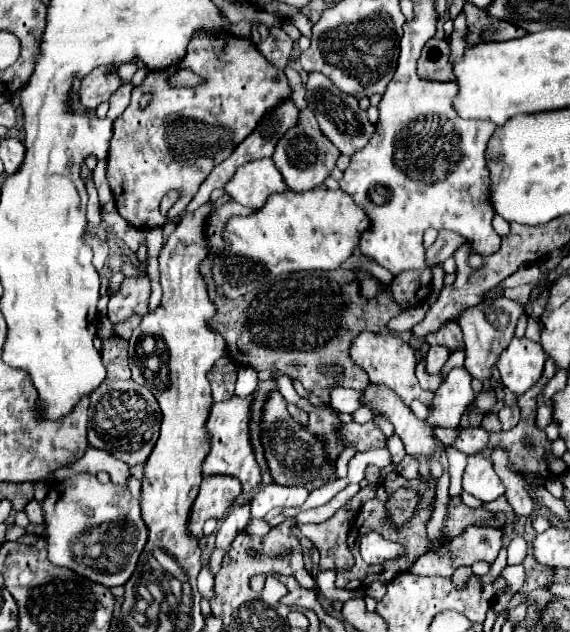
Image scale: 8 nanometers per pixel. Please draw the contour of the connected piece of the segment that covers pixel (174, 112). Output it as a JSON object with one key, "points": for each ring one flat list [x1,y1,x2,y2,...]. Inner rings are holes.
{"points":[[226,35,216,37,216,41,208,41,208,37,196,37,196,41,192,41,192,45,188,47,188,57,184,57,184,61,176,65,176,69,190,69,202,79,206,79,206,83,198,87,172,87,170,69,150,73,146,81,132,91,130,105,114,121,114,137,110,141,108,153,108,181,116,199,118,213,136,229,162,227,166,219,180,217,192,197,198,193,198,187,208,177,208,173,218,163,222,163,238,147,238,143,242,143,258,127,266,113,284,103,292,93,284,71,272,67,272,63,262,57,262,53,252,41,238,39,234,35,228,35,228,39],[144,93,150,93,152,99,150,105,142,111,138,103],[172,189,180,189,182,197,164,217,160,213,160,199]]}

